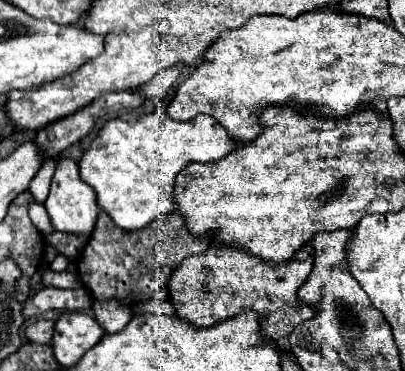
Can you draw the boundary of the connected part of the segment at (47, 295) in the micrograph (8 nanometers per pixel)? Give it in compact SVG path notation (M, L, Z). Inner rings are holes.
M54 286L42 288L32 300L26 300L24 314L28 320L48 312L48 310L62 310L62 312L82 312L92 306L92 298L88 296L86 306L86 288L78 290L62 290Z

